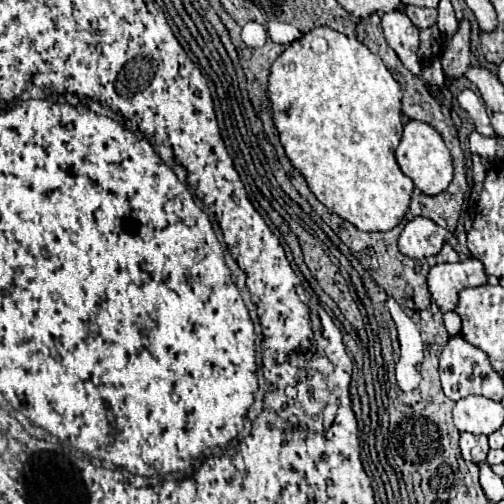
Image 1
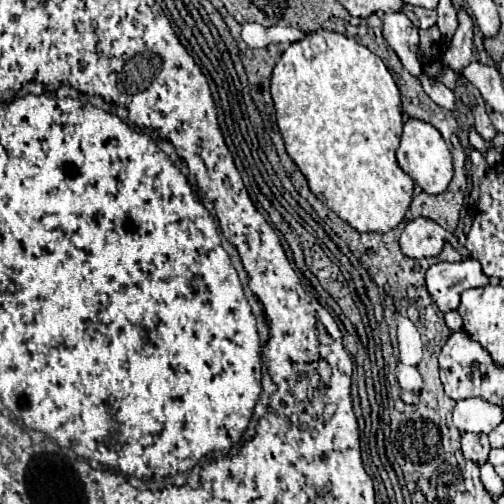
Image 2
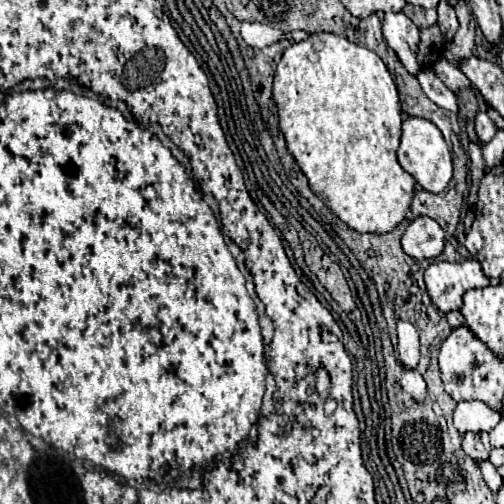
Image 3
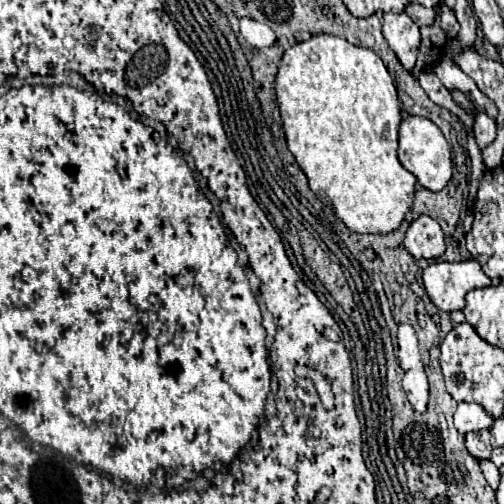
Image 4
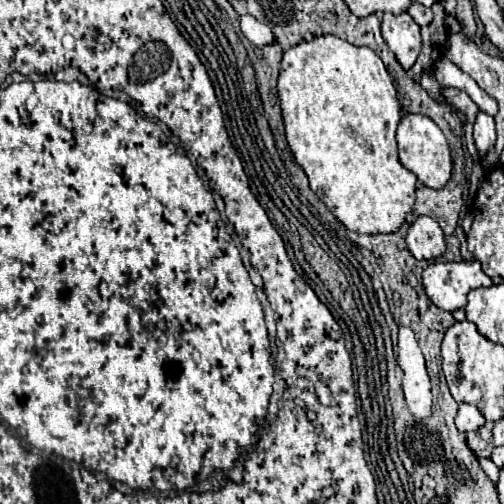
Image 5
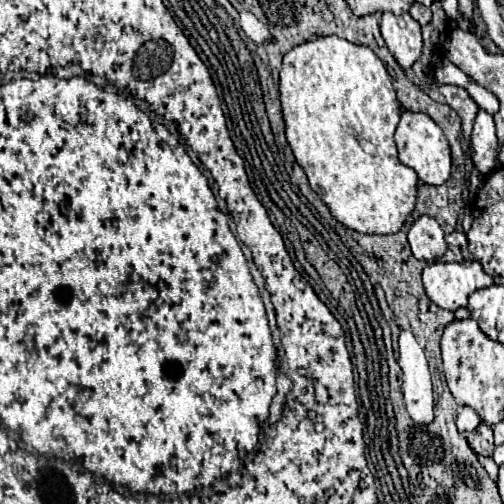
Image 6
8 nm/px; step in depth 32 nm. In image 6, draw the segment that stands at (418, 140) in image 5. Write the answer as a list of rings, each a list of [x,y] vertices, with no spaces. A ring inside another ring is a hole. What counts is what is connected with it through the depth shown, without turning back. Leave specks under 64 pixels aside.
[[[404,112],[400,118],[400,124],[396,128],[396,144],[398,144],[398,154],[400,154],[400,162],[408,168],[412,168],[418,178],[424,184],[430,186],[442,186],[448,178],[450,178],[450,146],[446,136],[442,134],[440,126],[422,112]]]

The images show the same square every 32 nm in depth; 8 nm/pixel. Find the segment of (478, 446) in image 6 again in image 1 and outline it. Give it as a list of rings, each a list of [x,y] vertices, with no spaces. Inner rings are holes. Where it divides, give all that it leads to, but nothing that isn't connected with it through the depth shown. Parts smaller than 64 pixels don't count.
[[[468,432],[460,434],[460,452],[468,462],[484,462],[488,454],[488,440],[484,436],[474,436]]]

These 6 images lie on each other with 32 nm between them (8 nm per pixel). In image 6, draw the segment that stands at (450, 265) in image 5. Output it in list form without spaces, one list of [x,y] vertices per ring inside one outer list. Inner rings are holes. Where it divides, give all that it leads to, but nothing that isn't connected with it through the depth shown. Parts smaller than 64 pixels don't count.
[[[432,262],[422,280],[428,298],[450,312],[466,306],[468,294],[474,290],[494,284],[478,262]]]

